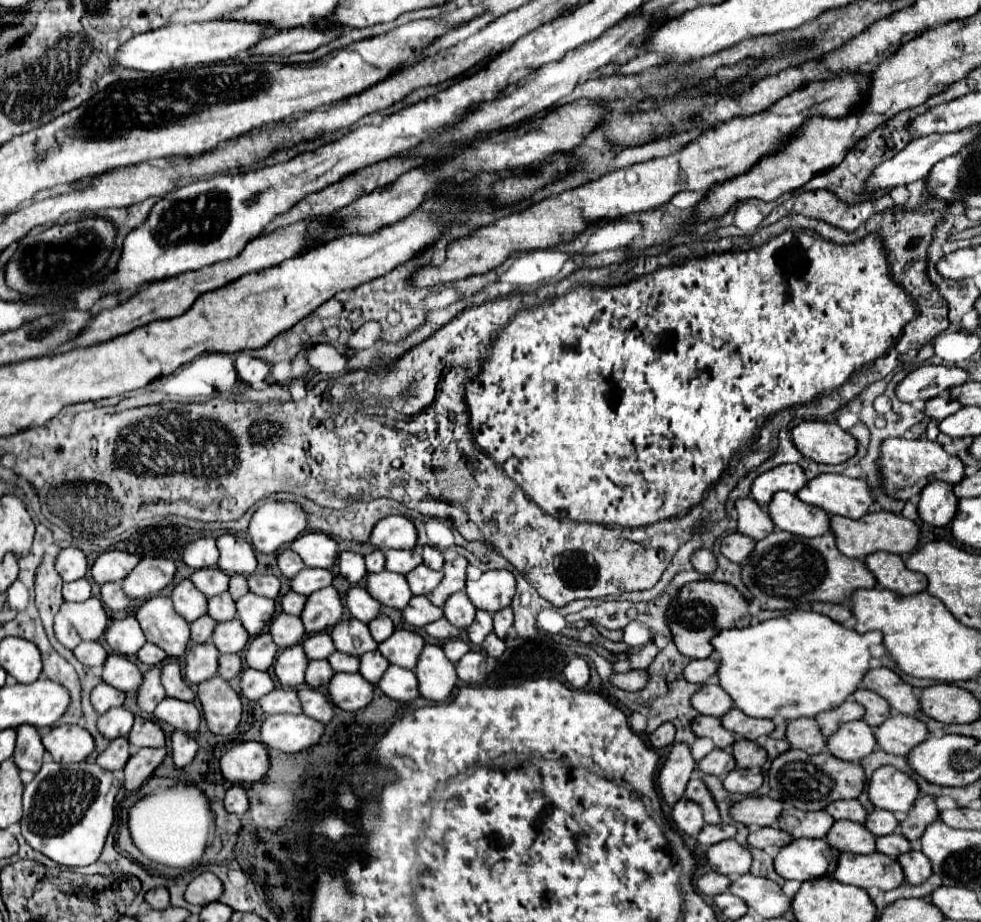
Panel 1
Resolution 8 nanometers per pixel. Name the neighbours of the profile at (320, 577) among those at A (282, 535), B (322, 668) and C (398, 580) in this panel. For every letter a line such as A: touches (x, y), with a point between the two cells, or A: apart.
A: apart
B: apart
C: apart

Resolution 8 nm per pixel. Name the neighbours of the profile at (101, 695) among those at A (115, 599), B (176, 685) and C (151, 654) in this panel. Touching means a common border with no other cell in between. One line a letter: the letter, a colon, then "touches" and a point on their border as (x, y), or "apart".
A: apart
B: apart
C: apart

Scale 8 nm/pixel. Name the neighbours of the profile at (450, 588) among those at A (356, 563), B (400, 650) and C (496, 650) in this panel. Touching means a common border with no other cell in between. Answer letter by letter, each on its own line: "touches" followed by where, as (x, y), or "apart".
A: apart
B: apart
C: apart

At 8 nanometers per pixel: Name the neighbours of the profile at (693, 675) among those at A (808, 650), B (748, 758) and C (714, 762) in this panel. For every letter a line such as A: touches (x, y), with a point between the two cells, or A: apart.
A: touches (717, 665)
B: apart
C: apart

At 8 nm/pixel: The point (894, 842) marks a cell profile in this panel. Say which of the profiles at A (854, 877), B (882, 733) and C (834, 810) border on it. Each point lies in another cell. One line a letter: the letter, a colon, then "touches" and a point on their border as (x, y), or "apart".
A: touches (886, 854)
B: apart
C: apart

